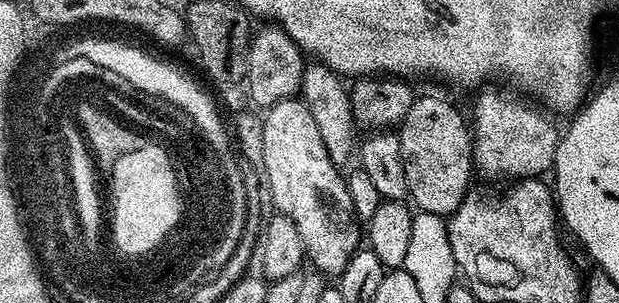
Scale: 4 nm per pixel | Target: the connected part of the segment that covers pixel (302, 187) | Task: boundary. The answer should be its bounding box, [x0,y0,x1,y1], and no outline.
[262,97,361,277]

